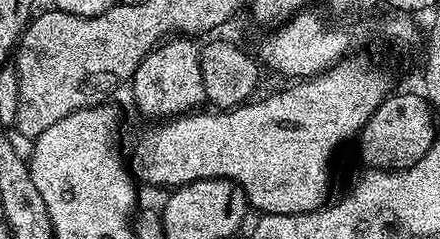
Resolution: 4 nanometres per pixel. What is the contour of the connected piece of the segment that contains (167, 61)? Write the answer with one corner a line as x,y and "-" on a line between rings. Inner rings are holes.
184,34
173,35
167,40
161,40
153,52
142,58
130,81
132,100
142,115
171,118
199,109
205,103
206,86
203,85
200,65
202,48
192,40
195,39

